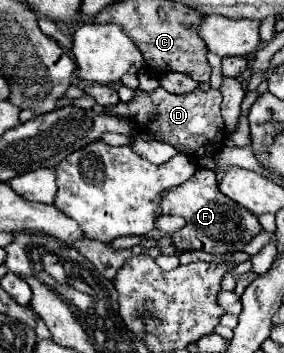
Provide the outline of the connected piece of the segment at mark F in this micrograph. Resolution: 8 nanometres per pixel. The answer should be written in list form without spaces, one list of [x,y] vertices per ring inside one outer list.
[[[197,168],[197,172],[187,182],[183,182],[181,186],[173,186],[167,192],[163,192],[157,212],[161,216],[175,214],[175,216],[185,218],[185,226],[175,234],[175,248],[179,248],[179,250],[205,250],[211,254],[233,254],[233,252],[243,250],[245,244],[249,244],[259,232],[263,232],[259,218],[255,214],[251,214],[249,210],[245,210],[243,206],[239,206],[237,202],[233,202],[231,198],[227,198],[225,194],[219,192],[215,172],[207,170],[207,168]]]

